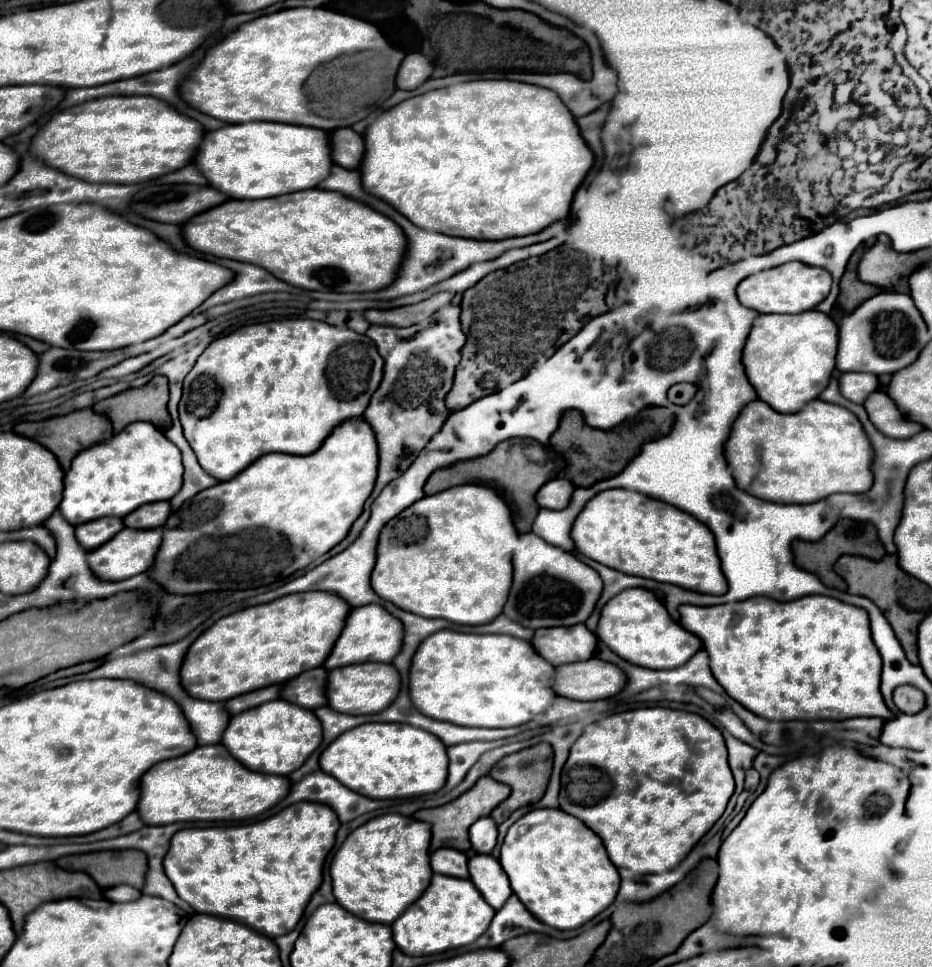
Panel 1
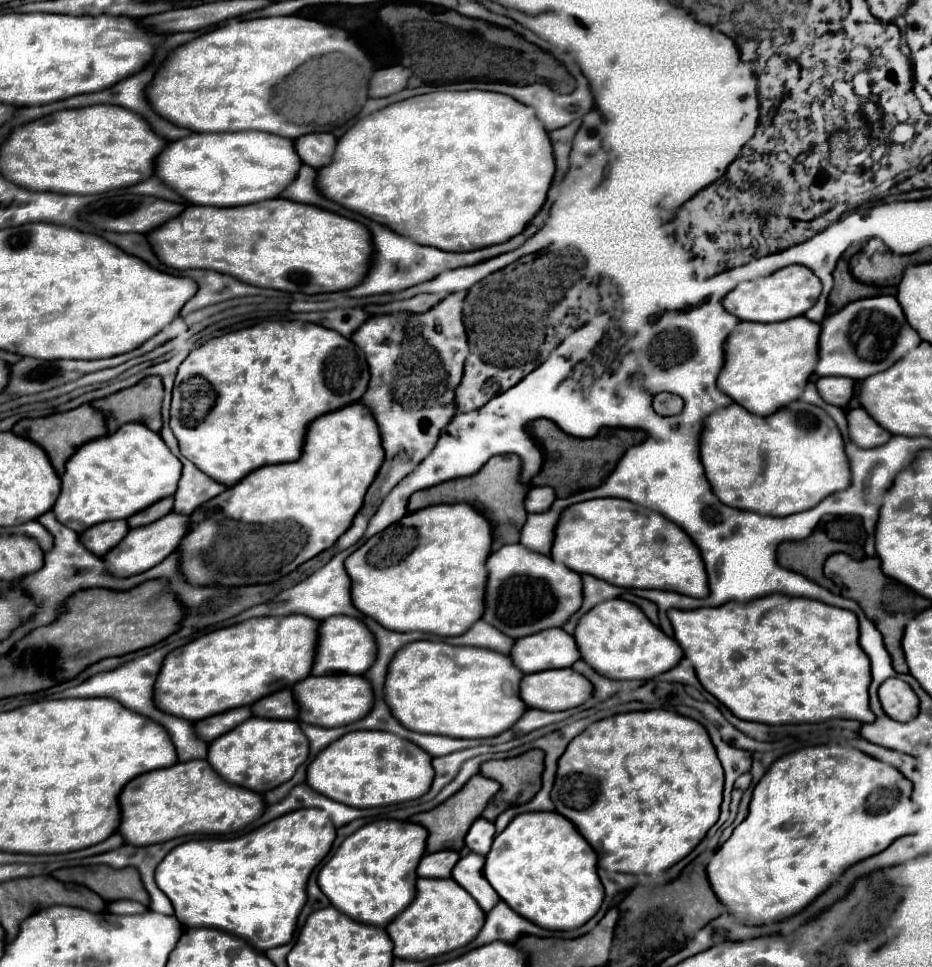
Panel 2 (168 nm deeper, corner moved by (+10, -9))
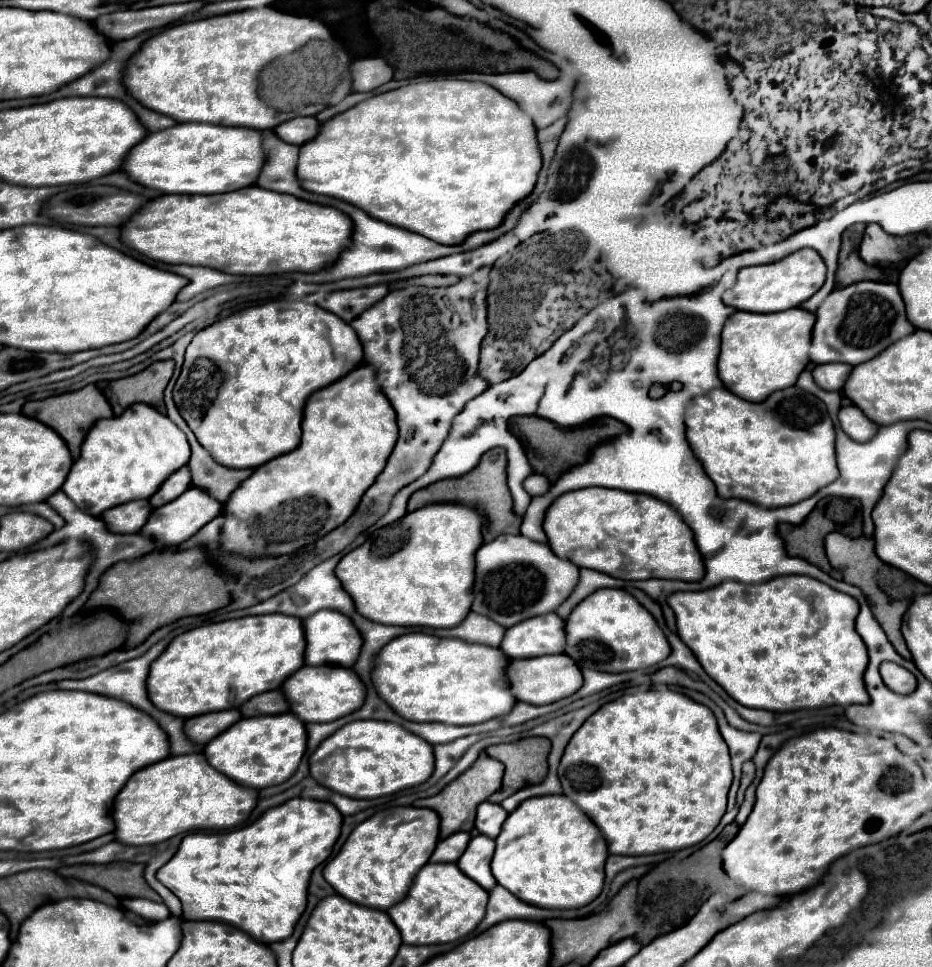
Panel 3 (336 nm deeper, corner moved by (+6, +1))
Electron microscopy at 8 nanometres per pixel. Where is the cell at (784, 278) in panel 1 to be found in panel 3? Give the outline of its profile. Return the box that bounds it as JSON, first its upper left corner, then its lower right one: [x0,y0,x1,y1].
[723,248,825,314]

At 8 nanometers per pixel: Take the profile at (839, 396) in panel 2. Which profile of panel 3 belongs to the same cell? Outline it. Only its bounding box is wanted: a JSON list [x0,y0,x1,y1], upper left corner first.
[813,364,853,392]

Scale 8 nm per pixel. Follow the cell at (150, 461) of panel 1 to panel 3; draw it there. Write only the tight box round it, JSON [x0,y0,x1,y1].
[61,404,189,516]

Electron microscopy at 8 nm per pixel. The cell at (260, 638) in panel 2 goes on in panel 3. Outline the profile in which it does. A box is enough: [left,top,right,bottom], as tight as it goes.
[147,616,305,718]

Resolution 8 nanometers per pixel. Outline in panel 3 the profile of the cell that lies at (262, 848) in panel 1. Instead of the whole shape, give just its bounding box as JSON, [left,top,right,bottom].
[157,798,343,944]

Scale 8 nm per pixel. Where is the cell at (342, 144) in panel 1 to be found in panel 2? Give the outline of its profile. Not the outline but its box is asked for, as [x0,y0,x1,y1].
[293,132,337,168]

